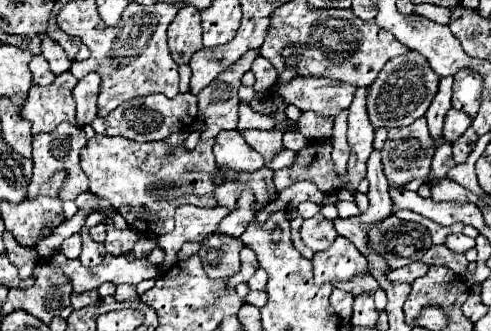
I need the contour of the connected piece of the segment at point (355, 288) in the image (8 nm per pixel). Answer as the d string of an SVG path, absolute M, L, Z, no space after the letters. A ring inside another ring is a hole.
M354 276L352 280L348 282L338 282L338 284L332 284L344 292L350 292L352 296L360 296L362 292L376 292L378 290L378 282L372 278L372 276Z

